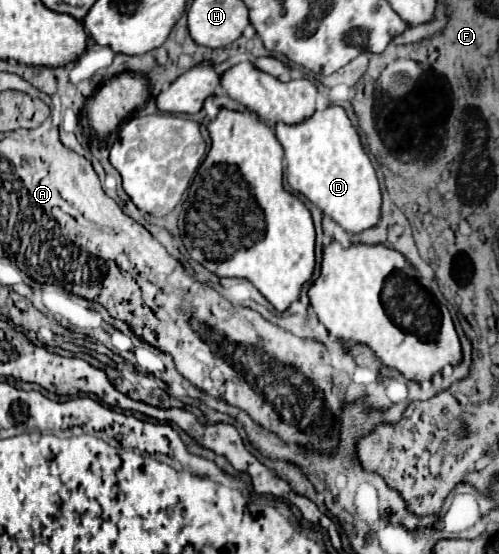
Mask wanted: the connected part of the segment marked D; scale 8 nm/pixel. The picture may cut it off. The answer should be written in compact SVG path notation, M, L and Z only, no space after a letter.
M341 107L315 111L313 119L307 119L297 127L277 123L275 133L285 153L285 175L293 191L303 193L313 205L317 205L327 217L331 217L351 235L357 235L379 223L379 181L371 159L361 147L357 131Z

